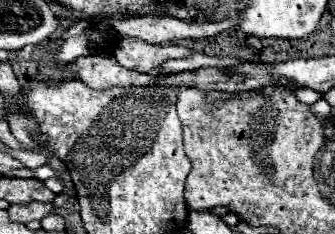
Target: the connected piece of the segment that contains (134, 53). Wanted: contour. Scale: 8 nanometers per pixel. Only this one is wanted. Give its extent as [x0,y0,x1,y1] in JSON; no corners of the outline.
[115,38,189,70]

